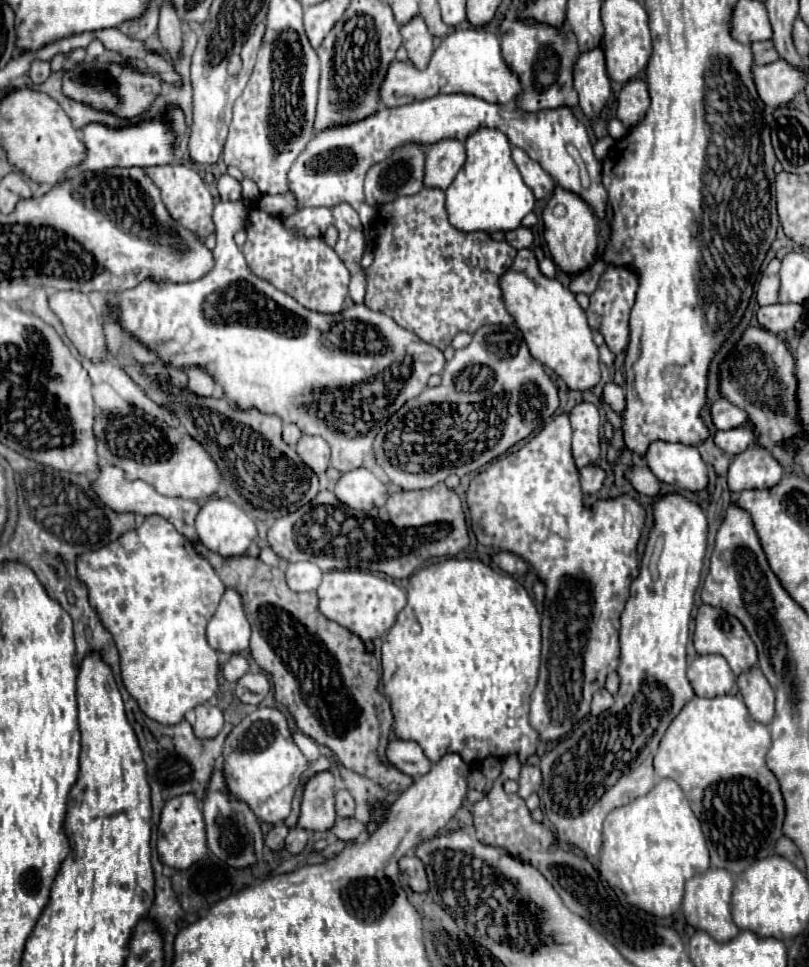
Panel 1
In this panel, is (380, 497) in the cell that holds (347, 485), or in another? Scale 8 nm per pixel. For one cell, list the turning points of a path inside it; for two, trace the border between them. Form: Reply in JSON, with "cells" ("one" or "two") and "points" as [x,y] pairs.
{"cells":"one","points":[[361,493]]}

